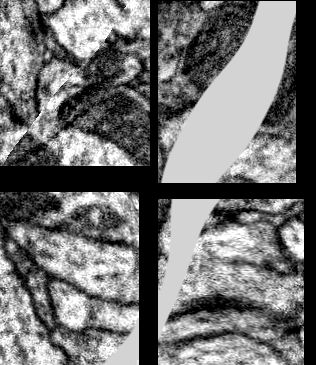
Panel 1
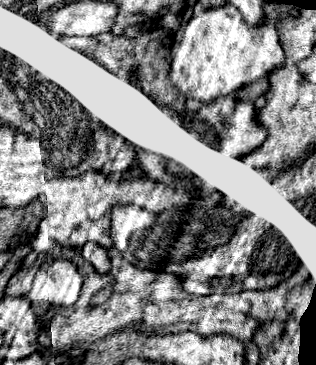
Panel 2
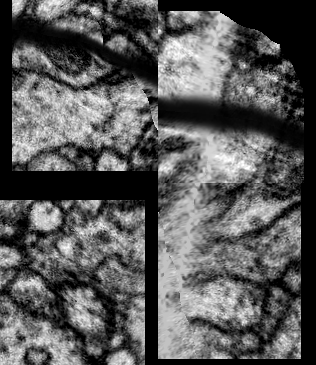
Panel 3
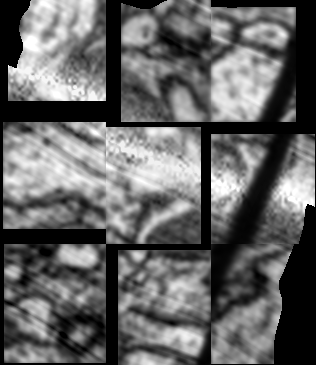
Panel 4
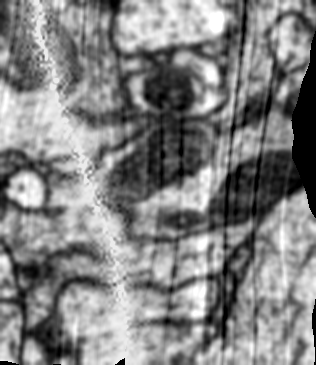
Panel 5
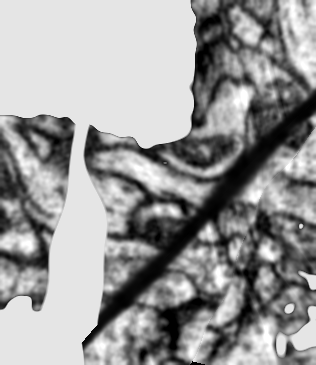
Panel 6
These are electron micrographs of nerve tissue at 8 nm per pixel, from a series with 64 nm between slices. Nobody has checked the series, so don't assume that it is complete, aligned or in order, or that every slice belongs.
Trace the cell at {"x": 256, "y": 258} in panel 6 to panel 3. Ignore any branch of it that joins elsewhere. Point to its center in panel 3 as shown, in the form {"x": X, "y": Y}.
{"x": 9, "y": 256}

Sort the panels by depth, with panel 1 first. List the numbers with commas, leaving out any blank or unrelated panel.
1, 5, 2, 4, 3, 6

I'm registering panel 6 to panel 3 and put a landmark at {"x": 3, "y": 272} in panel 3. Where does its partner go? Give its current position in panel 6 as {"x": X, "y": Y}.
{"x": 285, "y": 263}

